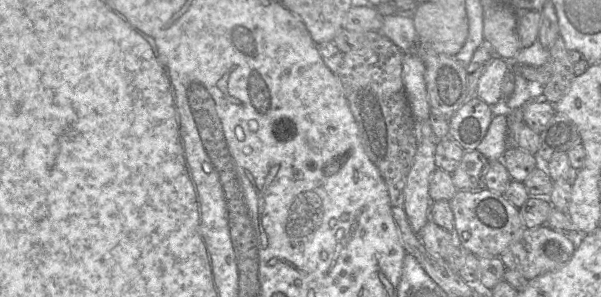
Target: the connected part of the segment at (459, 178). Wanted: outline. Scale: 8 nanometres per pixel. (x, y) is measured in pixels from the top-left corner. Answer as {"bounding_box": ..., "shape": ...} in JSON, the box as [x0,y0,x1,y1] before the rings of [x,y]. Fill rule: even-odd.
{"bounding_box":[451,151,489,190],"shape":[[[466,151],[463,158],[451,174],[457,190],[478,190],[485,188],[485,175],[489,161],[479,151]]]}

